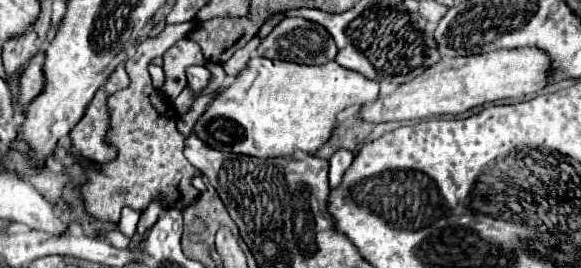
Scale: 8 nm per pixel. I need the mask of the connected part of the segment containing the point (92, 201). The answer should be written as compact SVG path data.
M179 23L179 25L167 25L163 29L161 35L157 35L155 39L143 39L141 43L137 43L135 47L135 53L129 55L129 59L125 61L125 69L131 77L131 85L123 91L117 91L109 97L109 111L111 111L111 133L109 133L109 141L113 145L119 147L119 157L115 161L109 161L105 165L101 165L101 173L97 171L87 171L89 175L89 181L85 183L83 187L83 197L85 197L85 207L87 211L99 219L99 221L113 221L117 223L119 221L119 213L125 205L137 209L137 211L143 211L153 199L157 199L159 195L165 195L165 203L163 207L165 209L187 209L189 205L195 205L197 199L199 199L199 191L195 191L191 187L191 177L193 175L199 175L199 171L195 171L189 161L185 159L183 155L183 141L185 137L177 131L175 123L177 123L177 111L173 109L173 105L167 107L167 101L163 97L161 91L157 91L153 85L151 85L151 77L149 77L149 63L153 57L157 55L163 55L175 41L183 39L189 35L189 31L193 29L191 23Z

